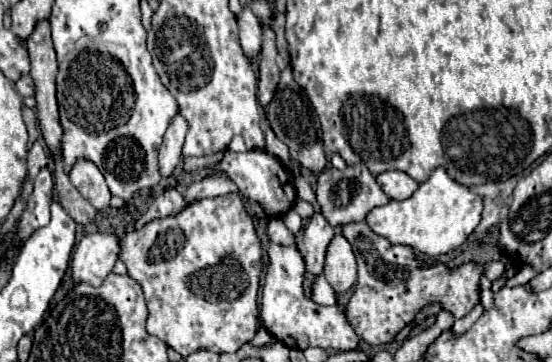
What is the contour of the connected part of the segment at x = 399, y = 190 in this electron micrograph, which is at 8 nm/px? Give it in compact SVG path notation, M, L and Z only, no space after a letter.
M384 171L376 175L376 181L390 199L398 199L398 201L408 199L418 189L418 183L402 171Z

